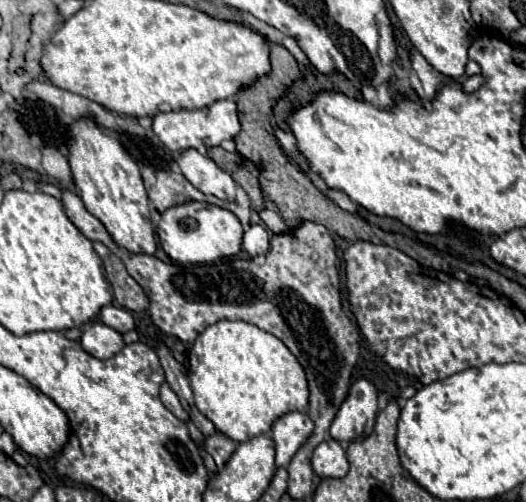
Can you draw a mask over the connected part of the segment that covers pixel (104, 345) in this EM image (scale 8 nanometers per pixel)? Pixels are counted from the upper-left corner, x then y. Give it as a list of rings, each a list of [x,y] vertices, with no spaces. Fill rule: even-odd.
[[[94,322],[90,328],[82,332],[80,346],[94,358],[112,358],[126,344],[120,332],[116,332],[114,328],[108,328],[102,322]]]

